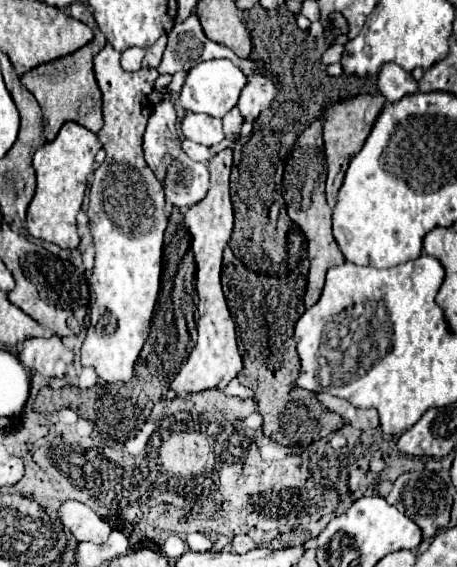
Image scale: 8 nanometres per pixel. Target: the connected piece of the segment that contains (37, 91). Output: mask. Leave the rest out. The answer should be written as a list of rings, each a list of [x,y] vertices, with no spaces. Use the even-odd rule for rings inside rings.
[[[93,27],[93,31],[95,31],[95,39],[91,43],[87,43],[85,47],[81,47],[79,51],[65,55],[63,59],[43,63],[21,77],[21,83],[27,87],[29,93],[33,93],[33,97],[41,105],[47,141],[53,141],[57,137],[59,129],[63,127],[63,123],[67,123],[67,121],[75,121],[93,133],[97,133],[103,127],[101,91],[99,91],[95,75],[93,75],[93,57],[103,49],[105,37],[97,27]]]

